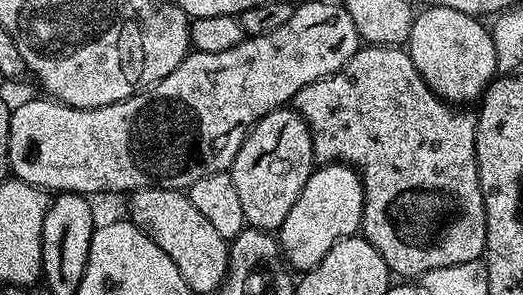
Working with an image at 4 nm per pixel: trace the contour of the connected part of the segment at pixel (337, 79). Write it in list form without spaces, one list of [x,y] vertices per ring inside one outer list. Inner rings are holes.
[[[368,45],[360,48],[345,65],[336,73],[332,73],[328,77],[318,79],[314,83],[306,83],[306,87],[302,87],[302,91],[298,91],[298,95],[294,99],[294,108],[299,113],[301,119],[308,124],[310,131],[310,139],[312,140],[312,155],[317,162],[320,163],[343,163],[352,166],[357,173],[360,174],[364,183],[364,217],[360,220],[360,229],[362,236],[368,240],[373,247],[378,251],[378,255],[382,255],[382,259],[388,264],[389,270],[393,274],[401,273],[401,278],[404,279],[420,279],[425,273],[434,271],[438,267],[454,267],[458,263],[470,263],[471,261],[478,261],[483,258],[484,248],[486,247],[486,207],[482,203],[482,187],[478,187],[478,163],[476,162],[476,119],[470,112],[463,113],[463,108],[453,108],[449,102],[444,101],[435,91],[431,89],[428,84],[422,79],[422,75],[418,71],[418,67],[414,67],[412,57],[408,54],[407,48],[397,47],[395,45]]]

